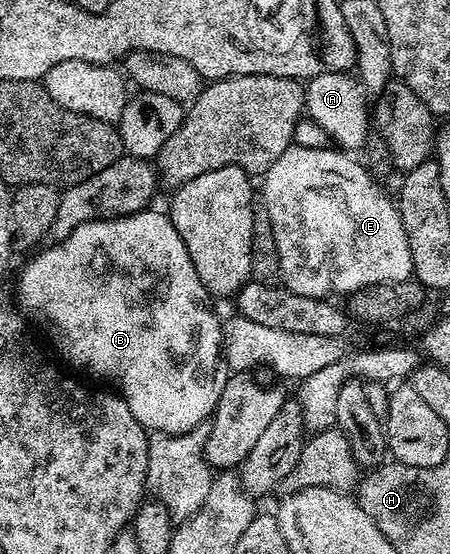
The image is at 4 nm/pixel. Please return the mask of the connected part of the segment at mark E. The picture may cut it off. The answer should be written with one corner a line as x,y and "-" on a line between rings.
291,145
261,176
262,191
260,187
260,202
268,209
268,221
272,225
272,233
276,241
276,253
278,254
278,273
281,286
287,287
292,293
300,297
312,297
313,299
329,300
330,295
353,296
355,291
362,291
372,285
384,285
385,283
399,283
411,278
414,274
412,269
412,253
408,249
408,237
404,233
402,218
398,212
395,200
390,199
374,184
374,179
353,159
353,154
342,149
328,147
298,147

